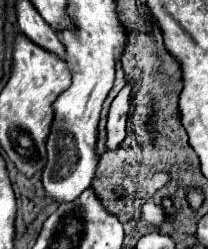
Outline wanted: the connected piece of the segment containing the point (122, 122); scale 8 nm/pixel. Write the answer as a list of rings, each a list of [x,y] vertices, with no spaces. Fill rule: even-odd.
[[[124,85],[124,89],[116,95],[116,99],[112,101],[110,107],[110,115],[108,115],[108,149],[116,149],[120,147],[120,141],[124,141],[126,137],[126,119],[128,119],[128,109],[130,109],[130,91],[132,85]]]

